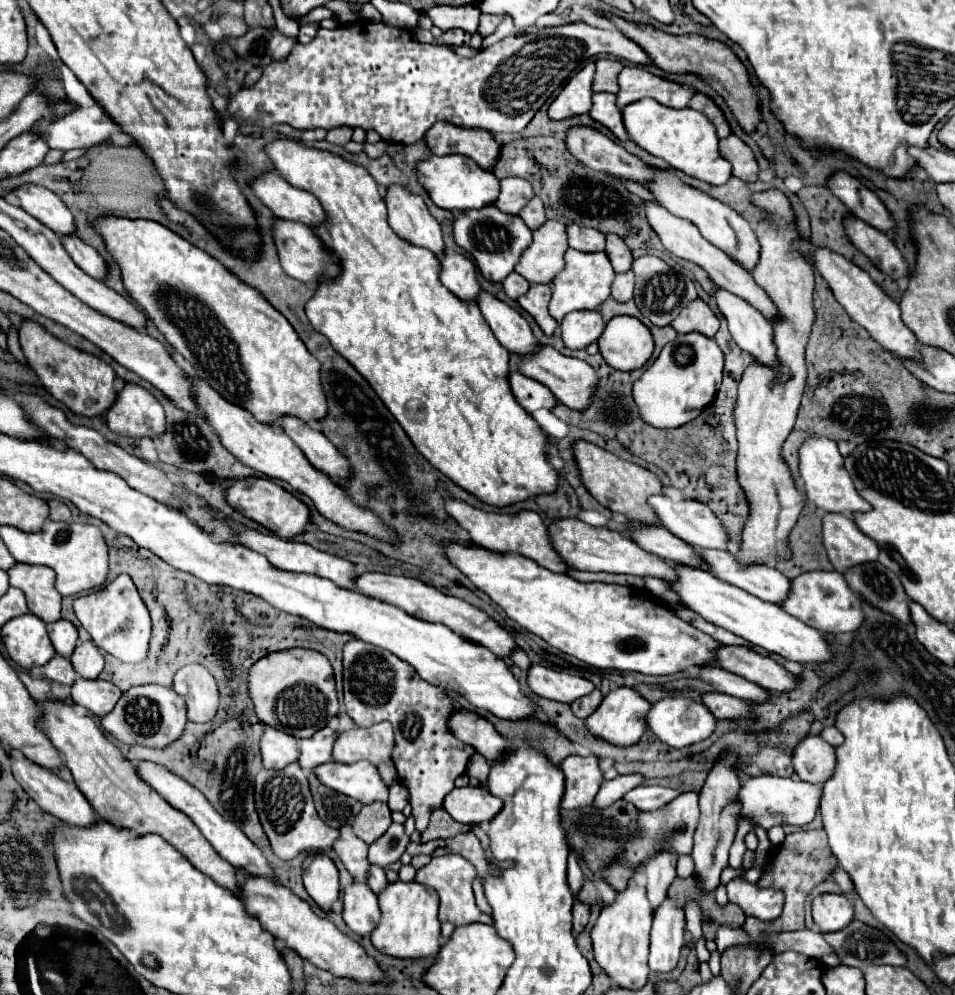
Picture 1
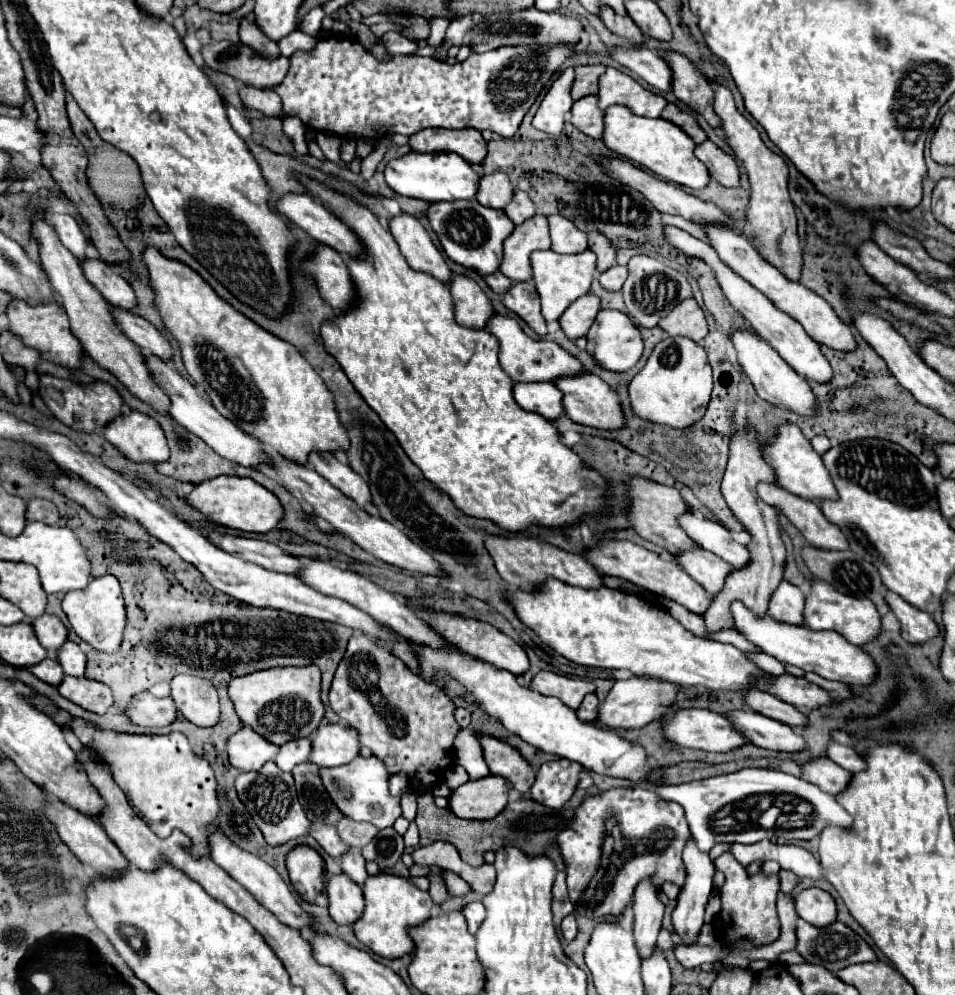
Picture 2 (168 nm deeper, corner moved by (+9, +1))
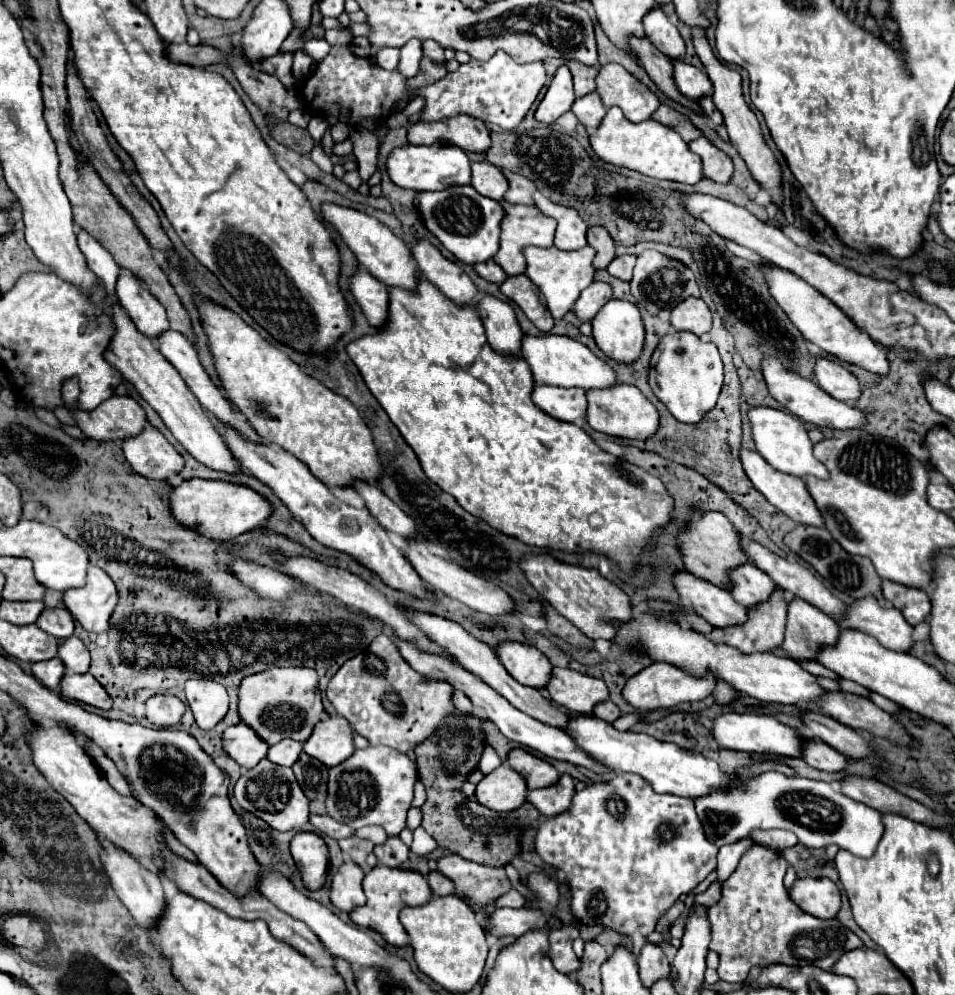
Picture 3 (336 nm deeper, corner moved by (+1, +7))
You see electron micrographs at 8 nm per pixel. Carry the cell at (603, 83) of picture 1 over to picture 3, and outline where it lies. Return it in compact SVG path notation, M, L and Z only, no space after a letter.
M568 61L568 67L574 75L574 93L576 97L584 97L596 89L596 77L598 77L598 67L588 67L578 61Z

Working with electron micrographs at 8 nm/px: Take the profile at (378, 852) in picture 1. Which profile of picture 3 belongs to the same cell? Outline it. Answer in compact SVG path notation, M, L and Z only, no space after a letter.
M388 837L386 843L374 847L374 853L378 857L378 863L388 867L400 867L408 861L408 847L402 843L400 837Z

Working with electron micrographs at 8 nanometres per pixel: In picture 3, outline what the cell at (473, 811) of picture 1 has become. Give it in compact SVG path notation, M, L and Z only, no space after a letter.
M502 763L478 783L476 799L492 811L518 809L526 799L526 781L510 765Z

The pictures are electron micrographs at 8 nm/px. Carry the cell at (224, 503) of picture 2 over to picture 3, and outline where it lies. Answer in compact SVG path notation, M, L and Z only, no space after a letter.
M188 479L182 481L170 495L172 513L182 523L188 525L208 539L230 541L240 533L260 529L266 525L272 515L272 505L254 489L246 485L236 485L228 481L212 481L212 479Z

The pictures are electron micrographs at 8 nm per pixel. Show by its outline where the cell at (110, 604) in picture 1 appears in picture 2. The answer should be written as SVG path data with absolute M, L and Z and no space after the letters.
M114 575L96 577L88 583L86 589L68 591L62 599L62 609L64 609L72 629L76 631L76 635L82 641L90 643L98 651L106 651L106 653L118 651L120 641L122 641L122 633L126 627L126 617L124 617L126 613L124 613L122 591L120 591L118 579Z

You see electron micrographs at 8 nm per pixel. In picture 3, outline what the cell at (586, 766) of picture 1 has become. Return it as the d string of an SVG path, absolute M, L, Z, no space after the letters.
M564 773L560 779L544 789L528 791L528 801L542 813L542 815L558 815L570 807L574 795L574 779Z

